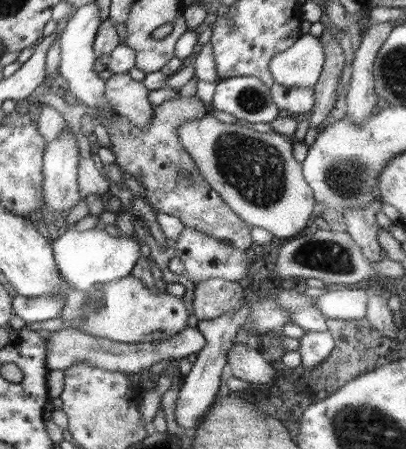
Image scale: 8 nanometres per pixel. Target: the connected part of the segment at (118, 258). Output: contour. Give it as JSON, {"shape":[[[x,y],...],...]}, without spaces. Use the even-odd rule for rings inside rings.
{"shape":[[[93,227],[77,232],[67,228],[63,235],[51,243],[53,262],[63,283],[69,289],[90,292],[94,284],[103,284],[128,276],[139,258],[139,246],[129,236],[114,228],[102,230]]]}

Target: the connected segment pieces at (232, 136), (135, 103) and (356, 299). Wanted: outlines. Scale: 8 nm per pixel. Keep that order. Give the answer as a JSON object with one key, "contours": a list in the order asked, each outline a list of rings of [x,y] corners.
{"contours":[[[[206,112],[198,120],[181,124],[177,139],[197,165],[205,182],[243,222],[251,227],[264,228],[275,238],[291,238],[302,229],[305,231],[315,199],[309,185],[303,181],[301,163],[293,157],[291,142],[287,138],[271,131],[255,132],[243,123],[222,124]]],[[[111,73],[104,82],[105,100],[111,110],[136,128],[142,128],[153,115],[153,106],[147,100],[148,90],[142,81],[131,79],[128,73]]],[[[342,289],[327,291],[313,298],[313,306],[321,316],[339,320],[361,320],[365,316],[367,291],[365,289]]]]}

